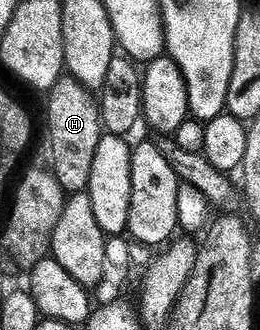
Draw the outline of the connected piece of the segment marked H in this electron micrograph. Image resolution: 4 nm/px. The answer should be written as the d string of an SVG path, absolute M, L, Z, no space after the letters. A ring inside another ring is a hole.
M72 79L57 82L49 97L51 121L49 131L49 153L53 156L51 172L66 194L82 193L88 190L91 175L91 163L95 163L95 150L103 136L101 111L89 99L88 90Z

